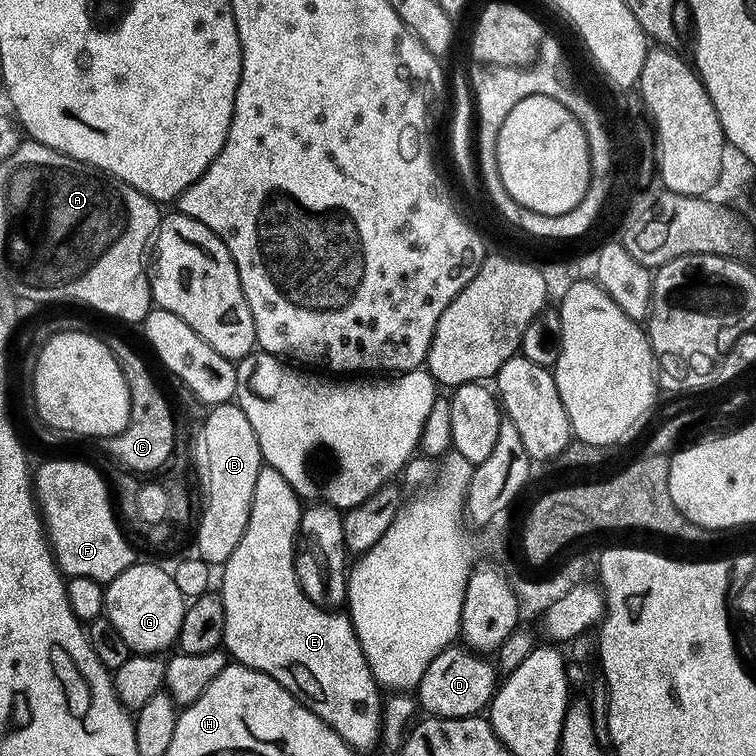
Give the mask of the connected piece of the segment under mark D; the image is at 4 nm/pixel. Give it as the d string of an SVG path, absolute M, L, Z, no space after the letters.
M449 646L432 659L430 666L426 666L414 689L414 699L423 711L425 708L428 716L466 718L481 715L491 705L497 686L497 665L491 659L463 646Z

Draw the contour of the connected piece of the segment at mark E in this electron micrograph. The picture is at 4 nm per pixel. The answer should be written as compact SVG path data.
M261 467L242 542L238 542L234 554L222 566L224 577L220 580L218 595L226 610L223 647L235 663L258 670L290 690L290 694L297 696L310 711L322 718L322 722L330 725L349 748L368 748L375 740L377 743L382 732L381 689L366 662L351 615L320 608L300 589L296 580L296 531L301 511L302 501L290 482L286 482L278 470Z

